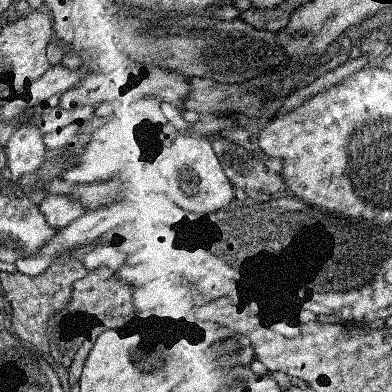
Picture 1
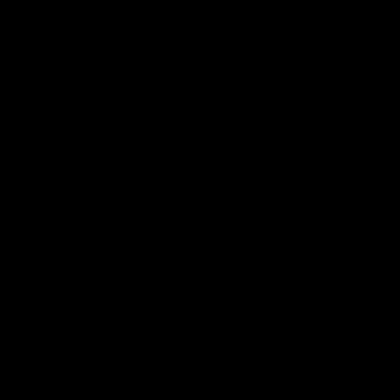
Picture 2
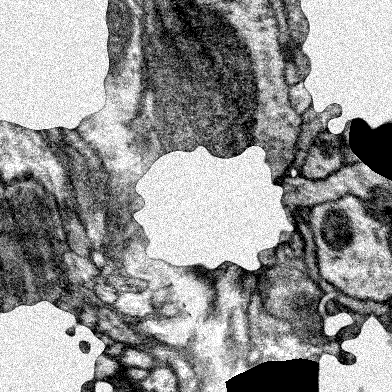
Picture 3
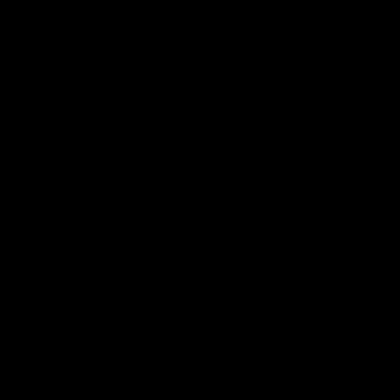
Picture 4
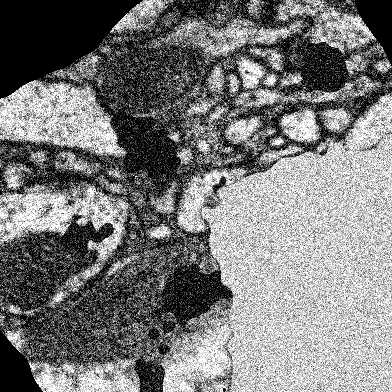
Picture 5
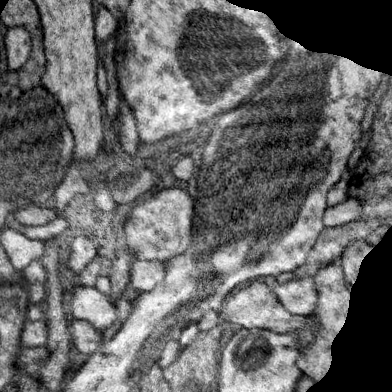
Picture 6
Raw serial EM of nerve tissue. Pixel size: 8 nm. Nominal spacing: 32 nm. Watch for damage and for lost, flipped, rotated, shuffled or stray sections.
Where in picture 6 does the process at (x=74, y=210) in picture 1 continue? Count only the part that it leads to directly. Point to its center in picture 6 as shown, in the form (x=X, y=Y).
(x=87, y=340)

